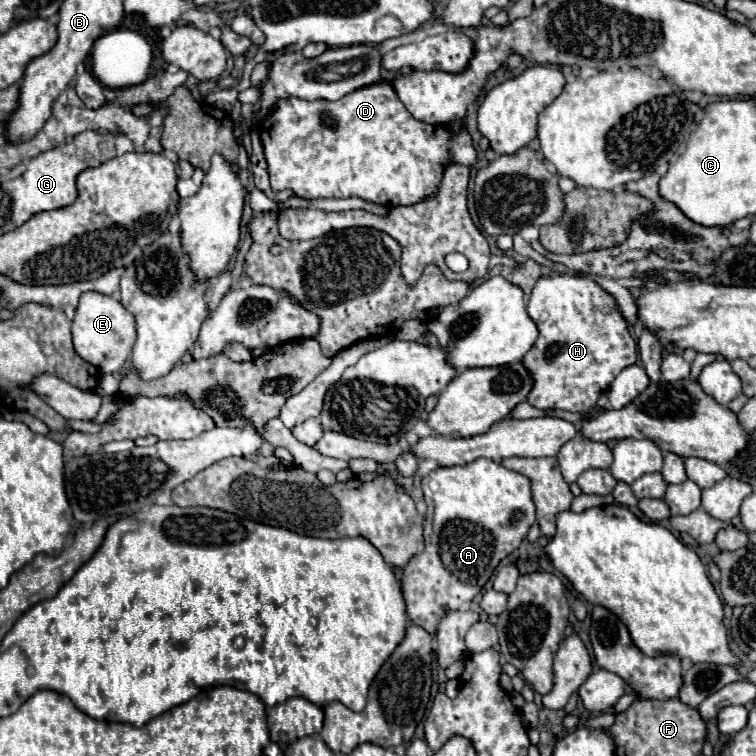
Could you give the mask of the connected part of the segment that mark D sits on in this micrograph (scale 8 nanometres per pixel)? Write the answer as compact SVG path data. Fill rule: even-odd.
M388 81L356 89L338 101L306 101L298 97L278 99L274 109L262 119L258 133L264 145L272 189L292 189L294 195L302 199L362 197L386 207L414 205L438 193L448 165L460 163L470 167L476 163L476 149L466 125L462 125L460 133L454 133L448 125L416 121Z

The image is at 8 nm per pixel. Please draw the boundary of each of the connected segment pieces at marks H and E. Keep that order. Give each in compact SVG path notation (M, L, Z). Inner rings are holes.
M550 275L538 279L528 301L528 315L538 327L538 339L534 347L524 355L522 363L528 369L534 385L528 393L528 403L538 409L564 409L572 413L586 413L596 407L598 397L608 391L616 375L636 363L636 341L630 337L626 321L618 309L618 303L600 285L584 275Z
M82 293L80 303L76 307L76 317L72 321L72 337L76 353L90 365L98 367L102 373L116 373L124 367L126 359L132 353L132 345L136 341L136 325L132 315L120 305L120 301L102 295L102 293Z

